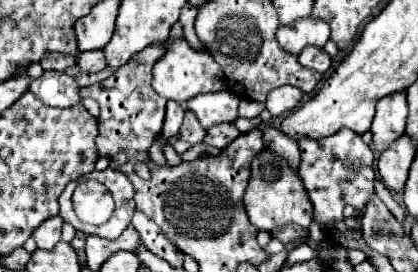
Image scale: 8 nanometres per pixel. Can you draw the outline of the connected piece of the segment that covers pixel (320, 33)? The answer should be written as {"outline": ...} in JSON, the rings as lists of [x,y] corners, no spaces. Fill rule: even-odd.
{"outline":[[[312,17],[294,21],[292,25],[280,25],[276,39],[282,49],[298,55],[306,45],[324,47],[330,39],[330,29],[324,21],[312,21]]]}

